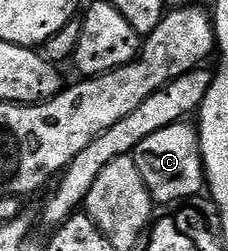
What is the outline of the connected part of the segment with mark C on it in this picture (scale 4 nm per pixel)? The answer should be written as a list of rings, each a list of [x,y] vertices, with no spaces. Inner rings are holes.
[[[183,120],[168,128],[160,128],[160,132],[152,132],[144,144],[135,148],[132,157],[155,203],[193,198],[201,191],[198,190],[201,186],[203,189],[206,167],[202,165],[202,139],[189,121]]]

